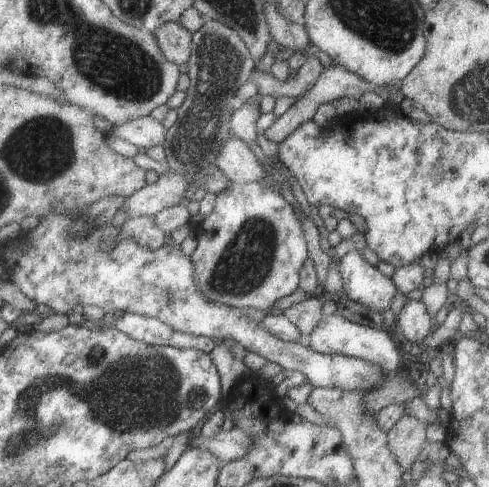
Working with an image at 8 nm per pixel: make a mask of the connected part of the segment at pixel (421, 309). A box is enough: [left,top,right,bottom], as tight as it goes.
[396,300,431,344]

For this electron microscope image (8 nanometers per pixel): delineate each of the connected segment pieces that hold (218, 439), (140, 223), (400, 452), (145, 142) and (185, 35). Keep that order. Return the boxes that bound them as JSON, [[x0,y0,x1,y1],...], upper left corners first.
[[191,426,255,463],[122,216,168,250],[388,415,427,470],[112,116,167,149],[154,22,193,64]]

